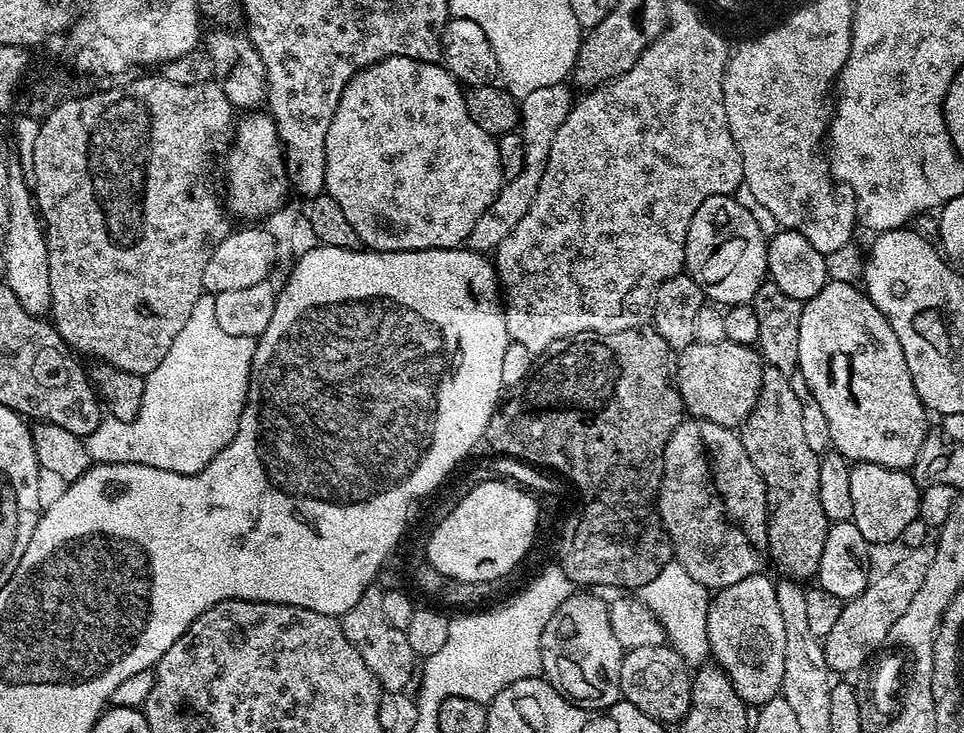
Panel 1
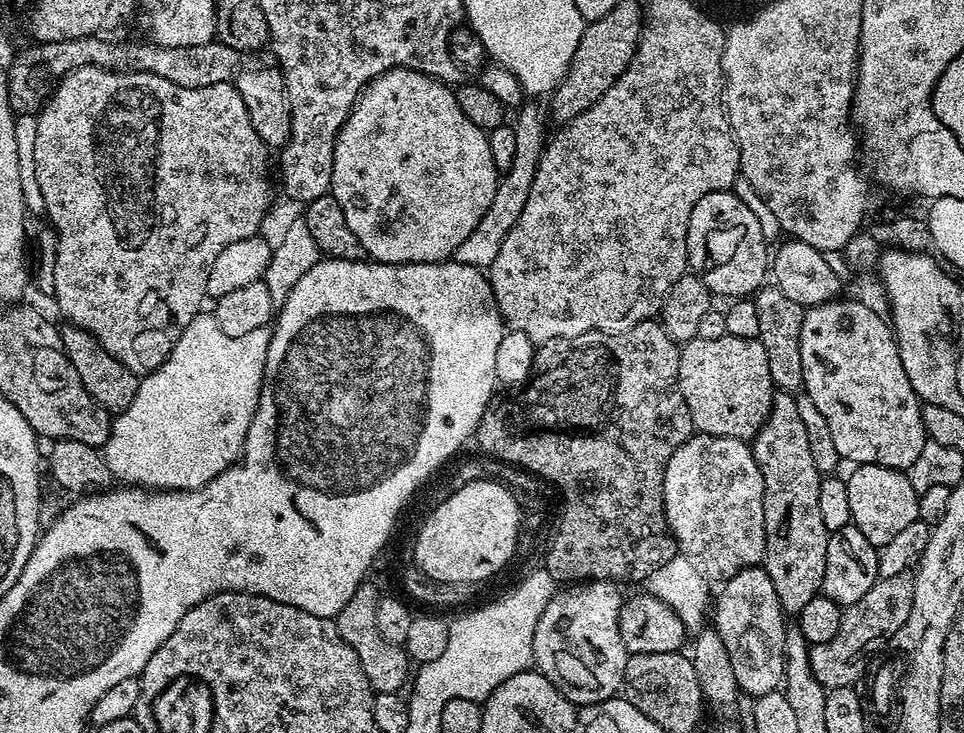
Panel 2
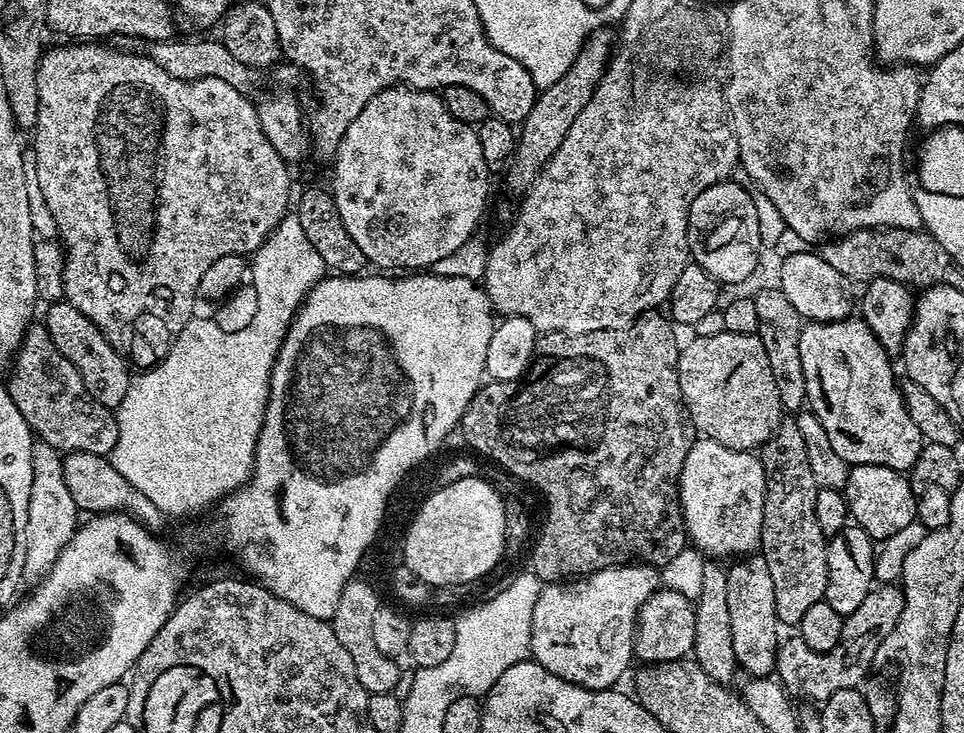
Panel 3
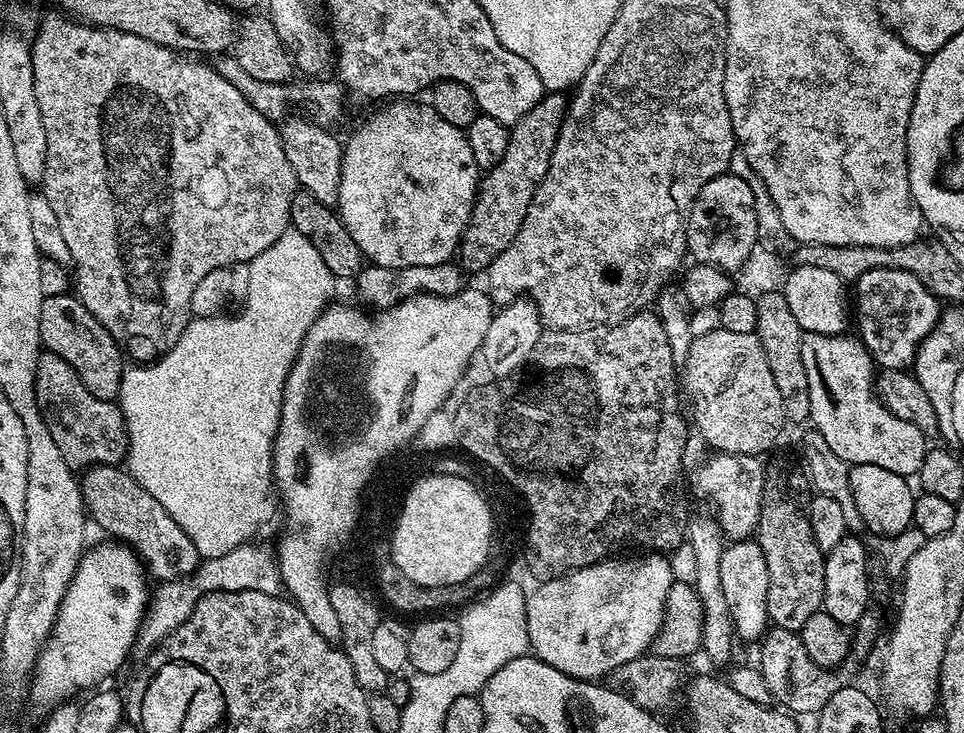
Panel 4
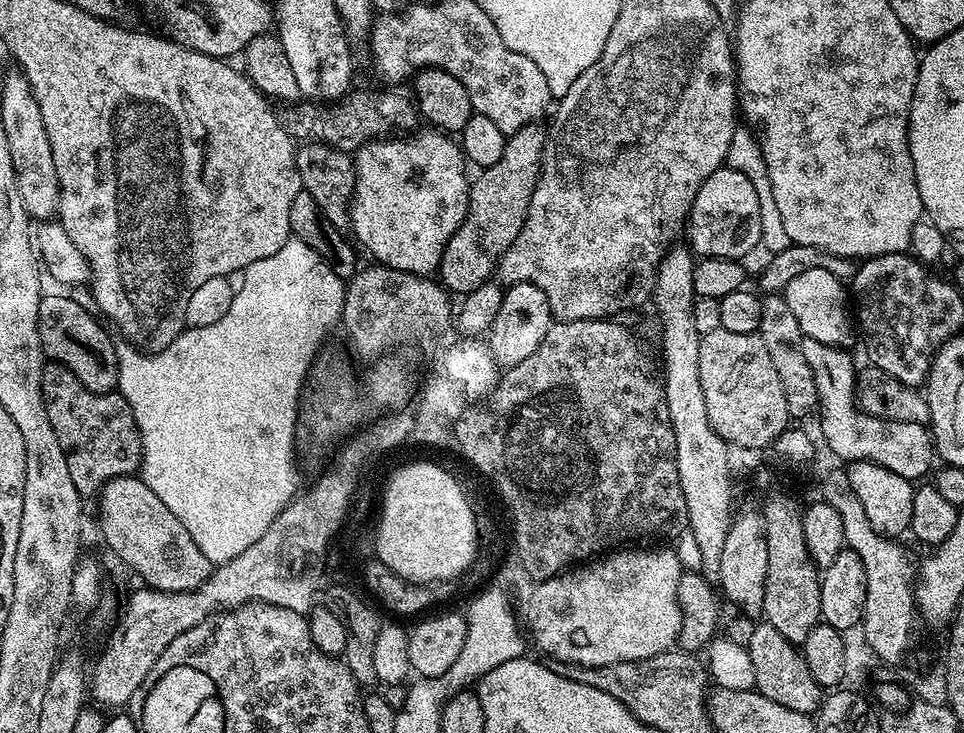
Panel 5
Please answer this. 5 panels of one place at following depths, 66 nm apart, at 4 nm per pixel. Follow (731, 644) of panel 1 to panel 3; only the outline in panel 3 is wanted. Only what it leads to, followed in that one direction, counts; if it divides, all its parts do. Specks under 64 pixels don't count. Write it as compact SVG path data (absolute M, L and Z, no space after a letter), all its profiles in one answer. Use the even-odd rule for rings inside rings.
M749 554L737 559L733 568L727 569L726 603L730 606L730 638L734 640L734 658L741 669L749 673L749 677L771 677L776 667L776 607L774 606L774 581L770 578L770 566L766 566L766 558L759 554Z

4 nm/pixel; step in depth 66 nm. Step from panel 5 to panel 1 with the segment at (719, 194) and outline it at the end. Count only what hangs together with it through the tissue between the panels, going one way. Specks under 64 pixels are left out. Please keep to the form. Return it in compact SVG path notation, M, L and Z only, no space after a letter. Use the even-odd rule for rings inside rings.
M735 195L730 196L711 196L706 198L706 202L702 202L702 206L698 206L698 210L694 214L694 218L690 222L690 230L686 234L686 250L684 251L684 268L686 269L687 275L691 276L694 282L698 282L700 289L704 291L705 297L713 305L716 306L731 306L734 304L747 304L754 298L754 294L758 290L758 286L765 283L766 277L768 276L768 245L766 243L766 237L764 235L764 229L761 221L756 221L756 216L747 208L744 204L739 204L736 201Z

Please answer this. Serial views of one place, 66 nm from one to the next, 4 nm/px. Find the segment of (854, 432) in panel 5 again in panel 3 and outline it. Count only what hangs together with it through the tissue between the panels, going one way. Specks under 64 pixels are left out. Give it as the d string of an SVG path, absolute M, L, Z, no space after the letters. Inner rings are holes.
M863 318L846 320L814 320L800 329L798 354L802 354L802 374L806 374L807 407L822 422L835 452L849 466L857 464L877 464L907 473L918 458L922 441L918 426L910 419L910 414L900 397L898 375L892 369L890 353L866 326Z

